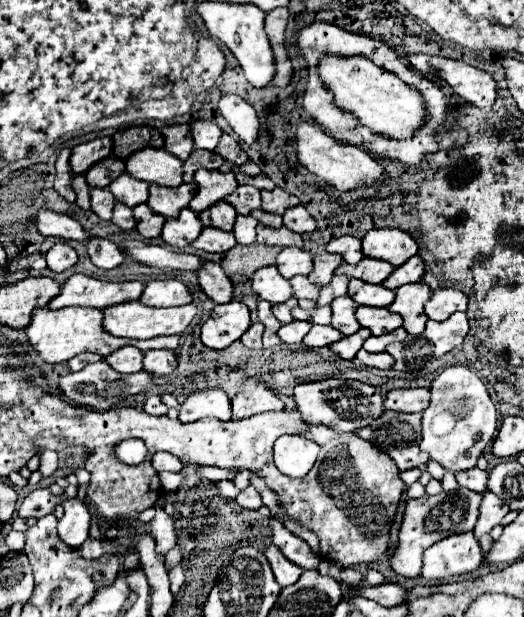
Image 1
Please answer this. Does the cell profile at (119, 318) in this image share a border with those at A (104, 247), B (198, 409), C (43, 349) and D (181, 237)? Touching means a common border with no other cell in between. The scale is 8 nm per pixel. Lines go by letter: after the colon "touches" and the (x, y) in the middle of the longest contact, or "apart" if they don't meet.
A: apart
B: apart
C: touches (130, 337)
D: apart

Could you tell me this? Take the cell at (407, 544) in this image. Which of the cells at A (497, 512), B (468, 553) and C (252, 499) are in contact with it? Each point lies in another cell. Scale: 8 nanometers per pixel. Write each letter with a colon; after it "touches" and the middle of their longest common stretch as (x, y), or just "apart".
A: touches (478, 512)
B: touches (435, 543)
C: apart

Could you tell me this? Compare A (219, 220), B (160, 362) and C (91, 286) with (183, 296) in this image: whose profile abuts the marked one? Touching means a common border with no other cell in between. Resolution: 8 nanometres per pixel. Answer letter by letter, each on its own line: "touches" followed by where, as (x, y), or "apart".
A: apart
B: apart
C: touches (142, 291)

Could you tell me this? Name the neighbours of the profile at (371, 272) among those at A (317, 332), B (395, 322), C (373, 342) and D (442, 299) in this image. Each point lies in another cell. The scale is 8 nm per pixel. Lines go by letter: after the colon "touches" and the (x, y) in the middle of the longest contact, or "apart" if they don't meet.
A: apart
B: apart
C: apart
D: apart

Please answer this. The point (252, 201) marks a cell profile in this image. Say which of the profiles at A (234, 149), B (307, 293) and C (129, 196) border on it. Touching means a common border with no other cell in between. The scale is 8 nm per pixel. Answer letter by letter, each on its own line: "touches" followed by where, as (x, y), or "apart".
A: apart
B: apart
C: apart

